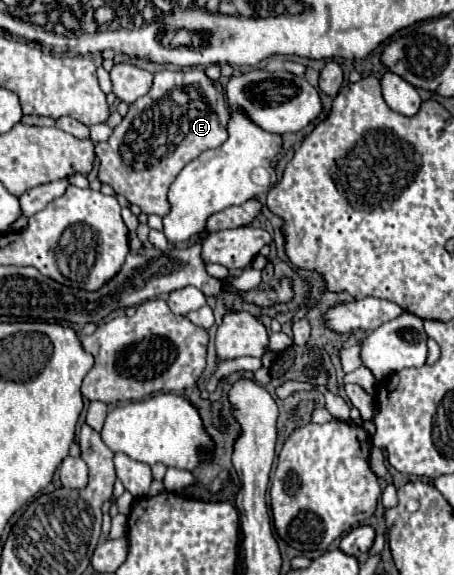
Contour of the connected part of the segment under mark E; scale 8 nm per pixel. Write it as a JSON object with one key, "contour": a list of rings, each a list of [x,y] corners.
{"contour":[[[160,71],[154,75],[152,89],[130,105],[110,139],[96,143],[96,155],[100,157],[98,177],[118,195],[138,205],[142,213],[164,217],[168,213],[168,185],[202,151],[220,147],[228,139],[228,119],[224,89],[218,81],[208,79],[204,71]]]}

